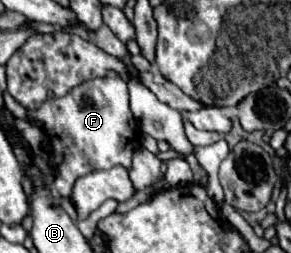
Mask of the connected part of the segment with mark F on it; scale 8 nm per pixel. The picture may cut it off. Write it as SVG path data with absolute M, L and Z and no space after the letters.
M123 78L85 80L63 98L49 94L37 110L27 110L27 116L33 122L41 122L43 132L49 136L51 160L57 170L53 184L47 184L53 206L59 206L63 198L71 200L73 184L79 176L109 170L117 164L131 170L133 154L141 146L141 130L131 116L127 82Z

